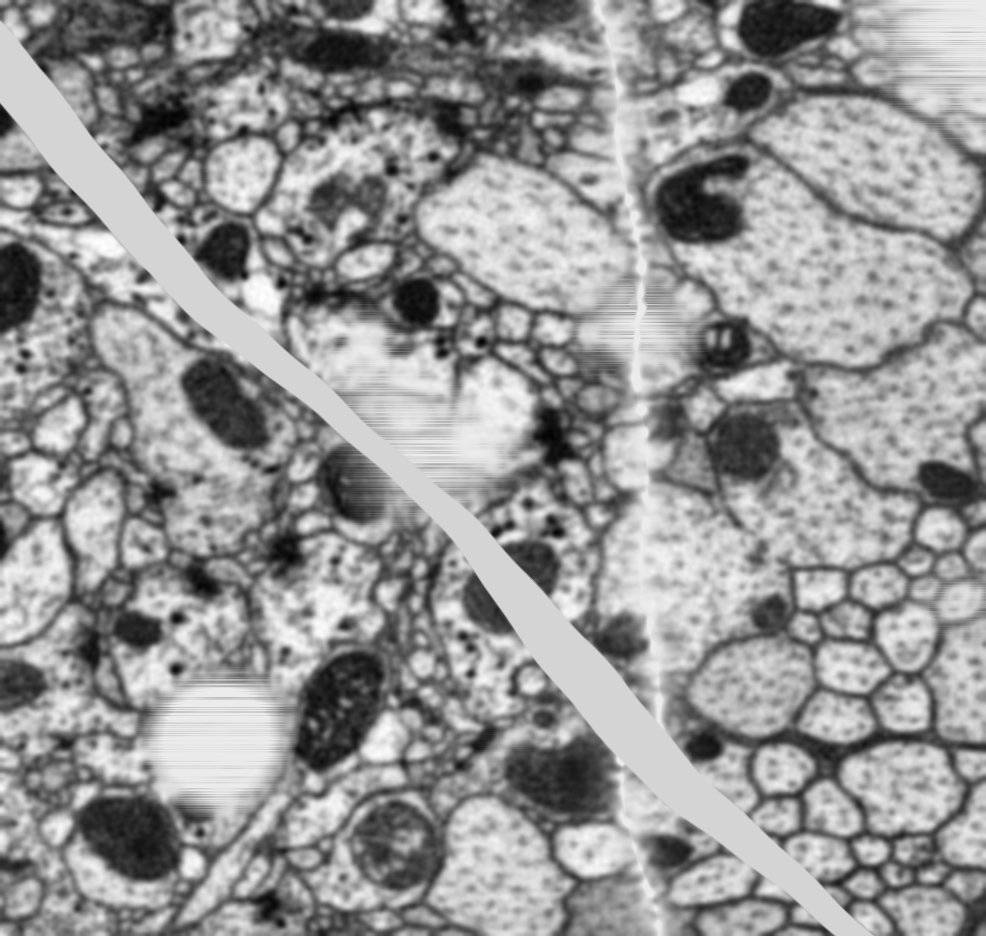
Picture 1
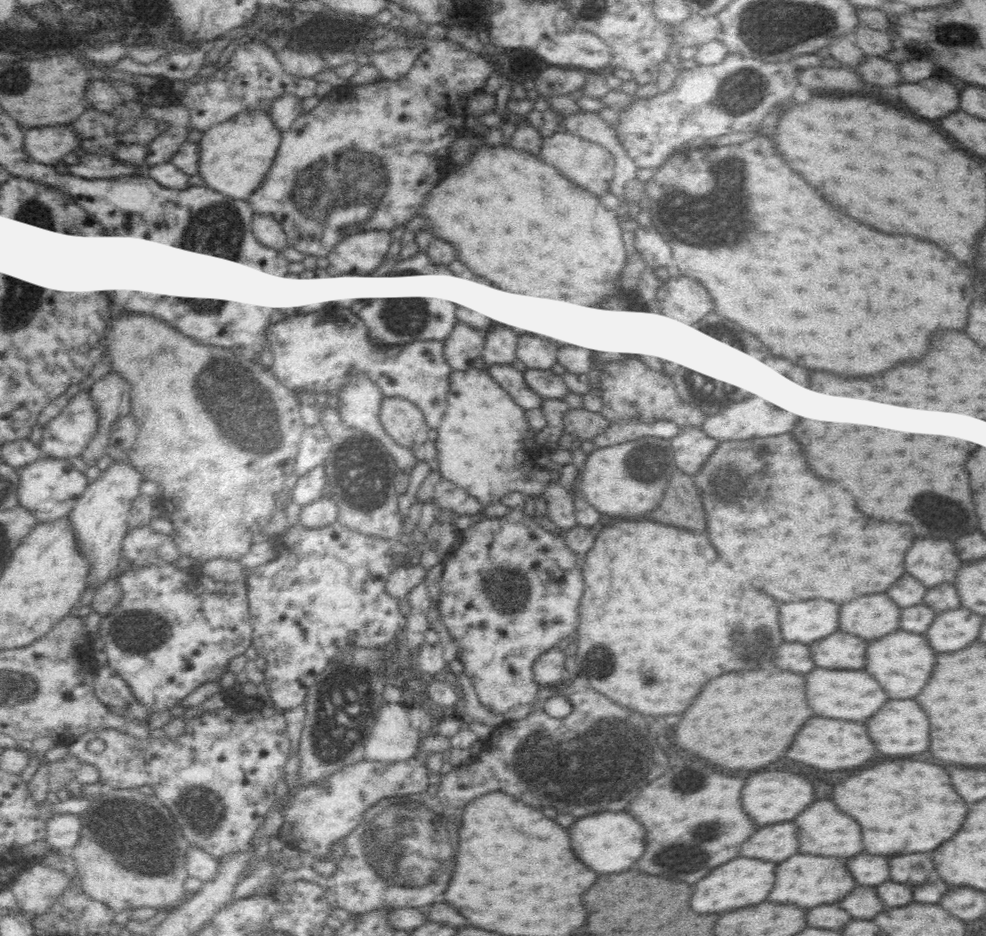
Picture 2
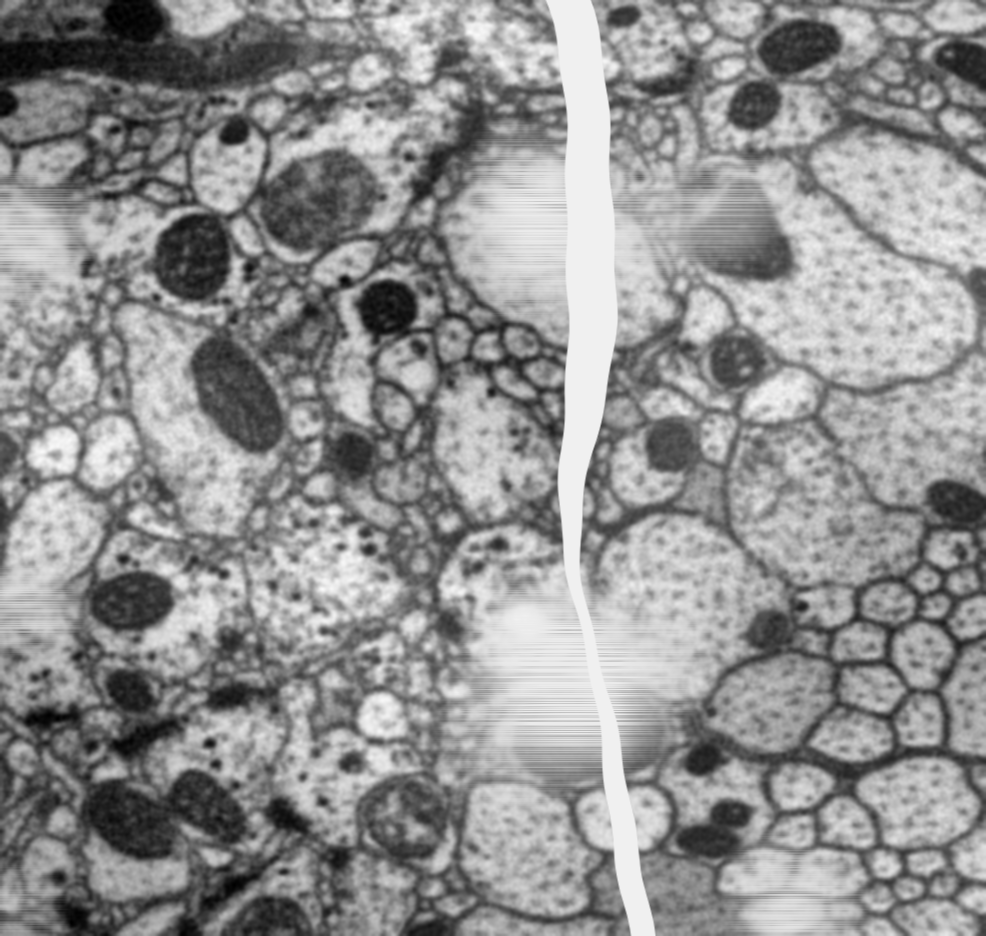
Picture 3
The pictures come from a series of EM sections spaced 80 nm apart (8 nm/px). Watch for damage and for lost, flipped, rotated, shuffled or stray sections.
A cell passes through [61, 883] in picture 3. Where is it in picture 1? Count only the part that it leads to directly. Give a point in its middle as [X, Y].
[21, 900]

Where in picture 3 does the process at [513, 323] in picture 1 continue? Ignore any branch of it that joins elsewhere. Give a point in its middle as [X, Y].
[486, 347]

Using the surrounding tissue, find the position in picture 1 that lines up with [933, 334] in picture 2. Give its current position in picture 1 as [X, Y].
[938, 329]

